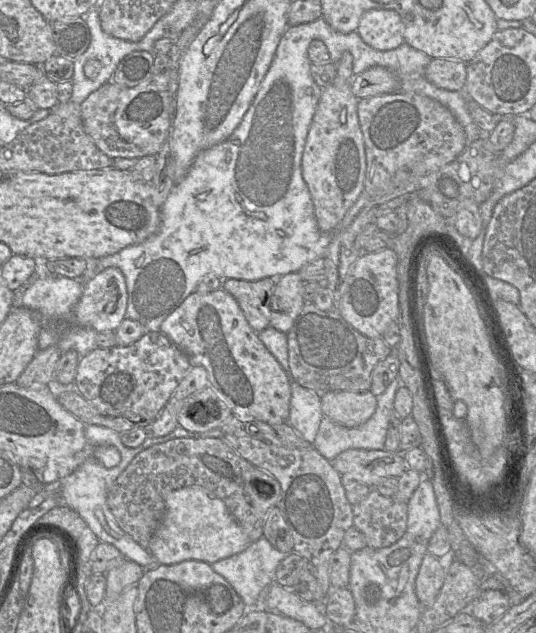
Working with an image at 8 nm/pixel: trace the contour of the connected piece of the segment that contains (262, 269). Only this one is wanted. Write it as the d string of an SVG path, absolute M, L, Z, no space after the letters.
M323 17L313 22L288 26L279 41L270 68L239 126L226 140L202 151L196 157L186 176L175 184L160 207L159 231L141 243L130 245L97 260L97 272L109 267L116 267L122 271L128 291L125 318L139 322L146 333L159 332L167 316L196 290L198 283L208 274L215 274L221 279L246 281L279 278L288 273L298 272L303 266L323 258L332 239L351 225L369 201L370 196L364 190L335 229L330 232L320 231L301 167L308 132L323 90L316 84L310 72L312 63L308 57L308 46L312 40L321 40L326 45L330 61L336 65L344 52L350 52L353 57L354 76L371 67L381 66L397 77L399 92L416 93L439 102L461 124L467 143L490 134L480 131L474 123L464 91L438 88L427 80L425 71L432 58L424 52L405 42L394 50L376 50L368 46L357 31L338 32Z

